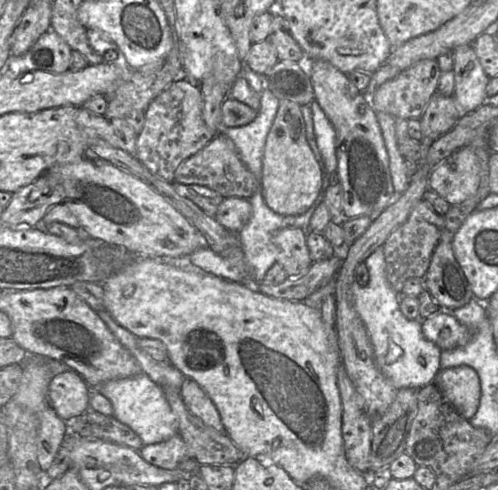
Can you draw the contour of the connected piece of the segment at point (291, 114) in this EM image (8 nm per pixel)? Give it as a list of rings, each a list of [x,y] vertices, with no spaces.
[[[281,99],[276,117],[268,132],[262,158],[262,195],[267,206],[281,215],[299,215],[306,212],[319,195],[325,168],[317,161],[305,133],[301,106]]]

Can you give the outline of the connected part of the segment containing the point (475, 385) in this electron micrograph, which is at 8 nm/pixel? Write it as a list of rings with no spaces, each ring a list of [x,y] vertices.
[[[460,365],[441,369],[433,382],[463,418],[470,420],[475,415],[480,402],[481,384],[472,367]]]

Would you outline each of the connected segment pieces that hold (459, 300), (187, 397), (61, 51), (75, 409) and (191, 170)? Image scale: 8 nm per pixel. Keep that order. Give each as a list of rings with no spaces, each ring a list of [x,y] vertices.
[[[439,241],[436,244],[422,280],[441,310],[460,308],[474,298],[470,284],[454,256],[451,242]]]
[[[186,378],[181,386],[181,397],[187,409],[205,425],[224,432],[216,406],[197,382]]]
[[[49,29],[23,55],[10,55],[7,68],[15,75],[29,71],[45,71],[54,74],[70,70],[72,49],[52,29]]]
[[[75,371],[56,373],[48,385],[48,404],[64,421],[89,409],[91,388]]]
[[[219,132],[200,151],[184,160],[174,173],[175,182],[206,186],[224,198],[239,197],[249,199],[258,189],[259,181],[245,166],[238,151],[224,132]]]

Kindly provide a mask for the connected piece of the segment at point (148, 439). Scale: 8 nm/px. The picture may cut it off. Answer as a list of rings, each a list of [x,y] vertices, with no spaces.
[[[138,375],[110,380],[93,389],[109,399],[113,416],[129,426],[141,439],[143,445],[165,441],[178,434],[177,418],[171,410],[163,389],[148,375]]]

